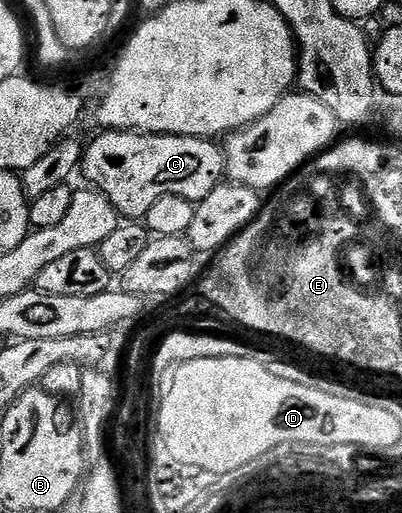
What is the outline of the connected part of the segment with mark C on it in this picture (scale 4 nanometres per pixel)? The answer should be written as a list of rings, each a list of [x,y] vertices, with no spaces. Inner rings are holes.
[[[114,129],[101,134],[87,142],[82,174],[91,188],[106,195],[121,218],[143,219],[151,205],[167,193],[199,203],[225,180],[224,150],[215,140],[130,129]]]

